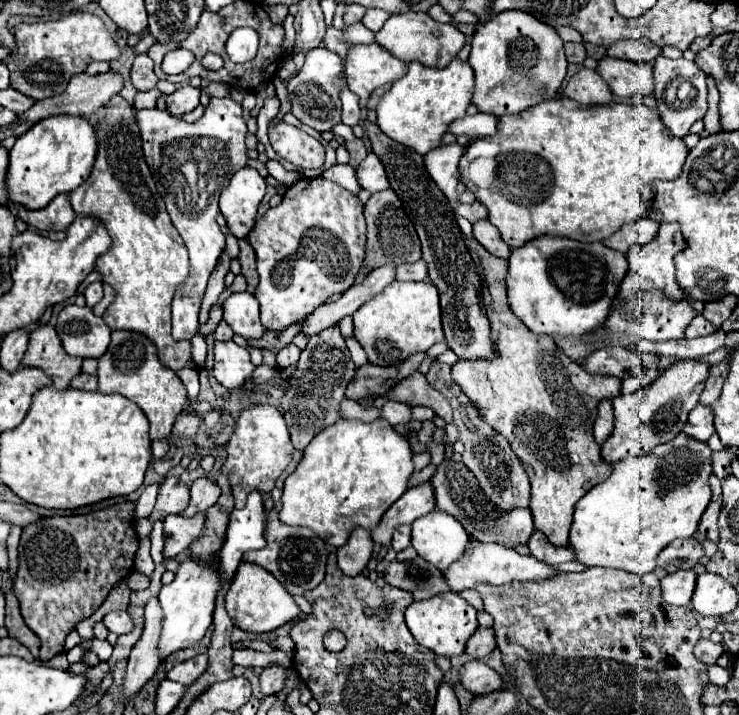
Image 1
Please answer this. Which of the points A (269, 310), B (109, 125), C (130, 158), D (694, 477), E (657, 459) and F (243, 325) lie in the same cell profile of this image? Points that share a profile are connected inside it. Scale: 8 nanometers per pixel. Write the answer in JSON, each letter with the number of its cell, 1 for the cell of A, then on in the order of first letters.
{"A":1,"B":2,"C":2,"D":3,"E":3,"F":4}

